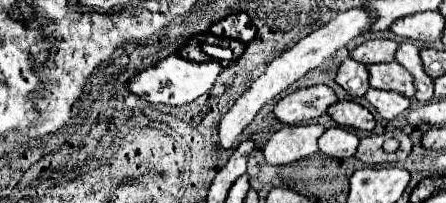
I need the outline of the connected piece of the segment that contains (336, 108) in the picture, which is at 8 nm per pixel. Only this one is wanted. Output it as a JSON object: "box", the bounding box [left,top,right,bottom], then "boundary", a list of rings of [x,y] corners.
{"box":[327,101,375,131],"boundary":[[[337,101],[335,105],[331,105],[327,109],[327,113],[341,127],[363,129],[363,131],[371,131],[375,127],[373,115],[365,107],[361,107],[359,103],[353,103],[353,101]]]}

